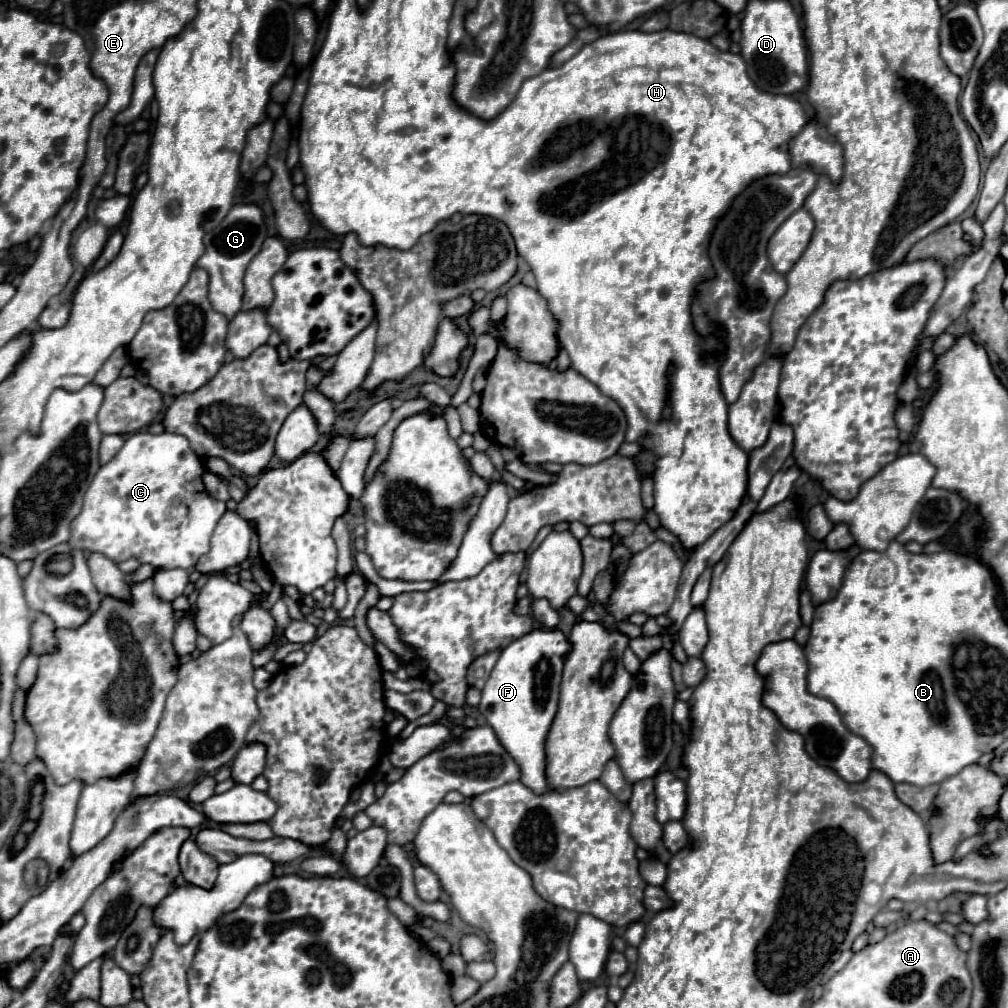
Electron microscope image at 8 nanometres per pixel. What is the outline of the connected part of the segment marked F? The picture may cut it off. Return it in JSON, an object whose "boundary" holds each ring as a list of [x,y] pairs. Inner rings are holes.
{"boundary":[[[533,630],[523,638],[511,642],[491,670],[479,712],[487,724],[495,730],[501,746],[511,754],[521,770],[521,784],[531,788],[535,794],[549,792],[545,776],[545,740],[559,702],[559,682],[563,672],[563,656],[569,652],[569,642],[559,630]]]}

